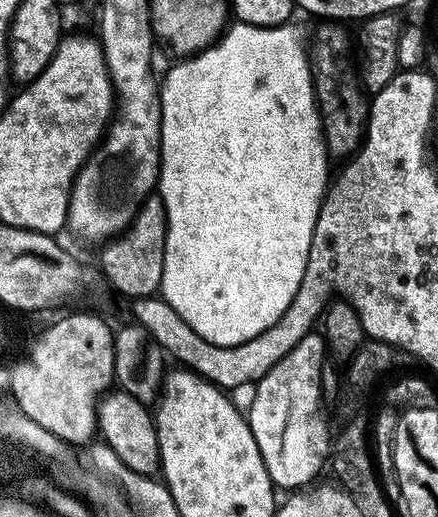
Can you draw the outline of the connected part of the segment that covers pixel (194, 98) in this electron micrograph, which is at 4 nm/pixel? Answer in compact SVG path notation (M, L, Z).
M237 21L231 22L223 30L218 42L213 43L211 47L205 47L204 50L199 51L196 55L179 58L175 62L178 64L166 76L161 76L160 79L160 90L158 93L158 100L160 101L160 141L158 142L158 182L156 184L156 193L164 201L164 209L166 210L166 240L164 241L164 265L162 266L160 297L168 305L172 305L175 313L189 327L196 329L196 333L200 333L200 337L204 337L204 341L208 341L212 345L235 347L244 341L252 341L252 337L264 333L272 325L276 325L276 321L280 321L280 317L288 309L292 297L296 297L296 293L300 289L300 281L304 277L304 269L308 265L308 253L312 245L312 233L316 229L316 217L320 213L320 205L326 195L328 180L332 175L332 167L330 171L332 159L328 154L326 145L326 132L324 130L324 120L320 114L320 103L314 100L314 95L316 96L316 76L312 70L308 54L308 35L305 35L300 28L294 26L293 22L284 23L281 27L257 27L256 25L248 25Z

